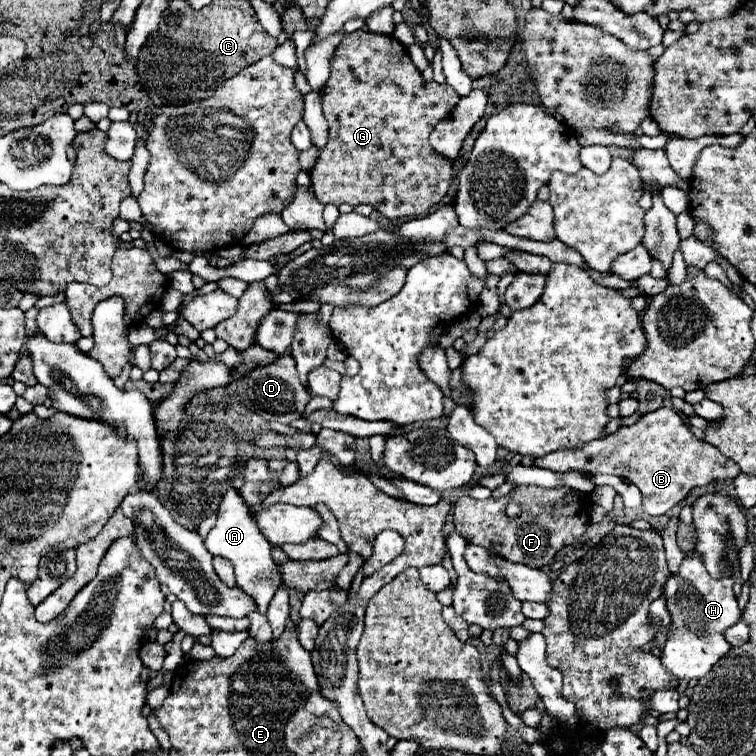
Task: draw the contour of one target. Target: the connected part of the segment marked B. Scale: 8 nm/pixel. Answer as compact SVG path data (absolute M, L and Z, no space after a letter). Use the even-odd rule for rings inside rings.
M668 407L646 413L638 423L620 427L616 433L606 435L584 449L560 449L560 453L548 453L534 461L536 467L550 471L580 471L590 475L616 475L624 481L634 483L644 497L644 511L650 515L668 515L670 509L694 489L704 487L712 481L726 481L740 475L738 465L724 457L710 443L696 439L682 417Z

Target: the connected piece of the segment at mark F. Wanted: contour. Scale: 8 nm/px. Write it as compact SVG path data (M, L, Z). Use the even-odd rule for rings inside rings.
M518 485L512 489L508 497L502 499L484 499L474 501L472 497L460 497L454 503L454 525L460 535L472 543L482 547L498 545L498 555L506 557L512 563L522 563L528 567L544 567L552 561L556 551L572 545L584 531L590 521L590 499L580 499L574 503L564 503L564 497L570 493L570 487L552 487L544 489L538 485ZM516 501L522 505L522 513L516 519L506 515L506 503Z

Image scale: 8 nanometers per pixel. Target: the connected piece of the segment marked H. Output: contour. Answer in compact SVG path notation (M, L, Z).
M696 553L684 557L684 563L680 565L678 575L672 575L666 585L664 585L664 599L668 605L668 611L672 615L672 623L668 629L668 639L666 645L662 649L662 665L672 671L680 681L682 679L702 679L712 667L714 663L724 657L730 649L730 645L726 643L726 639L722 637L722 633L734 625L734 621L742 619L742 613L738 609L736 597L732 593L732 585L734 585L734 577L724 577L724 581L714 581L708 573L706 567L702 565L702 557L698 557Z

